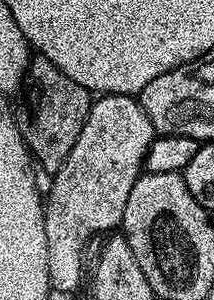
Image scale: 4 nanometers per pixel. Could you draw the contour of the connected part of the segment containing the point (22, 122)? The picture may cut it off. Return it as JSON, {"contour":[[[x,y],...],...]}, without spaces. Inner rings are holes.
{"contour":[[[39,56],[29,61],[26,82],[28,99],[24,102],[24,118],[22,114],[18,122],[20,135],[24,137],[35,165],[41,171],[54,172],[62,168],[66,156],[70,156],[70,148],[74,148],[82,124],[86,124],[94,98],[82,84],[74,84],[58,64],[50,64],[50,60]]]}

